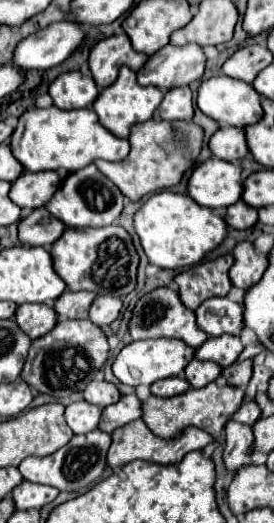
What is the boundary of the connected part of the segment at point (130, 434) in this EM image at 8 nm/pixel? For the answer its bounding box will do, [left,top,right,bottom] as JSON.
[108,420,216,468]

